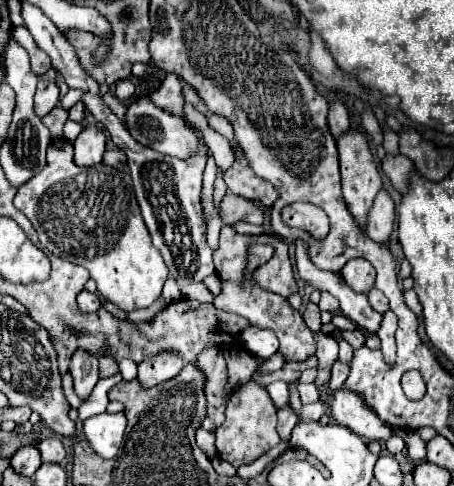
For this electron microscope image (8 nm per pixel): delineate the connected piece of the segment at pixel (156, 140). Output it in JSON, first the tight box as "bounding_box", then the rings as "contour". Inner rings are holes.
{"bounding_box":[125,95,199,159],"contour":[[[141,95],[129,103],[127,113],[125,113],[125,129],[141,145],[151,147],[153,151],[159,151],[159,153],[165,153],[171,157],[179,157],[179,159],[187,159],[195,151],[195,147],[199,145],[195,129],[189,129],[179,117],[153,105],[153,101],[149,101],[147,95]]]}

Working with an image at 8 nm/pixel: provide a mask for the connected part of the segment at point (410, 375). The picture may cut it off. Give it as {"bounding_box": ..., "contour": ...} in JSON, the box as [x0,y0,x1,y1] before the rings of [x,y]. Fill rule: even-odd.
{"bounding_box":[401,370,425,400],"contour":[[[417,370],[406,372],[401,379],[401,385],[405,395],[410,400],[419,400],[425,395],[425,381]]]}

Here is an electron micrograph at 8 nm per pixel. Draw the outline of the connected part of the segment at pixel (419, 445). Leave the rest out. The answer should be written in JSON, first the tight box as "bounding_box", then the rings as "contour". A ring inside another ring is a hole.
{"bounding_box":[397,431,425,461],"contour":[[[397,431],[397,435],[401,435],[403,439],[405,439],[405,443],[407,443],[407,449],[409,449],[409,457],[413,459],[413,461],[425,461],[425,441],[417,435],[417,433],[413,433],[413,431]]]}

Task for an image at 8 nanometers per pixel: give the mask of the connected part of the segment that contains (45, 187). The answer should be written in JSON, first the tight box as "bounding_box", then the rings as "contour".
{"bounding_box":[15,137,169,311],"contour":[[[63,137],[53,139],[47,149],[47,167],[19,187],[15,207],[33,223],[41,245],[53,255],[89,269],[97,283],[97,293],[107,297],[111,303],[125,311],[133,311],[135,307],[151,305],[161,295],[169,269],[151,243],[151,235],[139,215],[139,205],[135,203],[135,191],[131,191],[131,175],[125,169],[113,169],[103,163],[95,167],[79,167],[73,163],[73,145]]]}

